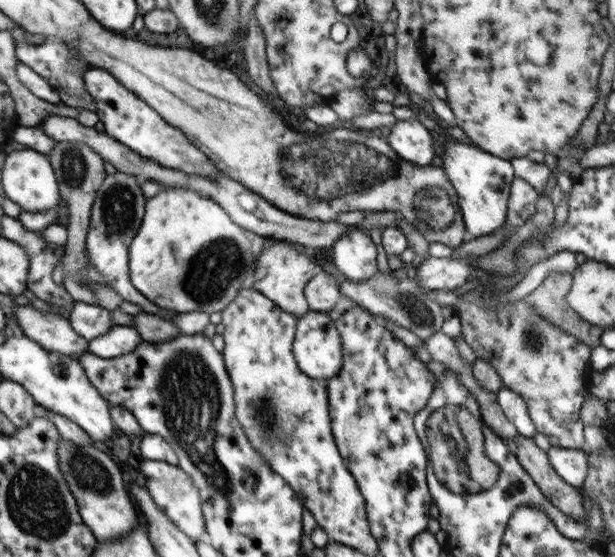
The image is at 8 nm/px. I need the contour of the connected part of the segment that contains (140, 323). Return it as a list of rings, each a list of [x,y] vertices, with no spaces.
[[[143,310],[135,315],[134,319],[132,328],[135,328],[142,339],[149,343],[168,341],[182,333],[171,321]]]

